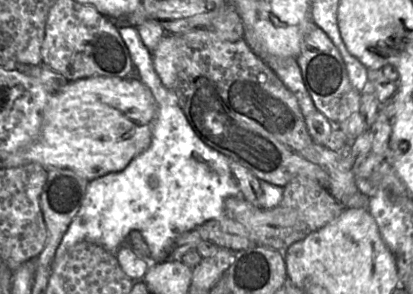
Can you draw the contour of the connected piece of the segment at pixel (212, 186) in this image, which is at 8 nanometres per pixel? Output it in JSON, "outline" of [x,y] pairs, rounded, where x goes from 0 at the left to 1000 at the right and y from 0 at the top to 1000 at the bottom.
{"outline":[[[332,92],[283,99],[312,170],[334,262],[363,303],[375,337],[378,395],[368,480],[361,500],[295,582],[266,585],[213,622],[199,697],[165,769],[133,867],[145,881],[167,844],[196,820],[242,833],[278,861],[315,789],[334,782],[361,837],[370,891],[392,895],[412,881],[419,833],[436,799],[501,752],[550,735],[545,684],[554,670],[579,667],[581,643],[559,578],[559,541],[482,466],[436,364],[424,303],[407,303],[395,289],[370,221],[368,173],[341,136]]]}

